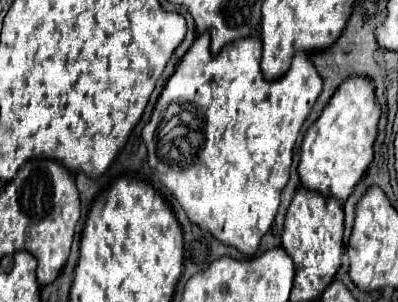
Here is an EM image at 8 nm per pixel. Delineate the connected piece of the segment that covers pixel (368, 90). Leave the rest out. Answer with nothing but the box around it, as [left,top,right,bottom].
[299,76,381,202]

